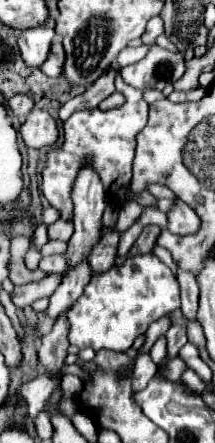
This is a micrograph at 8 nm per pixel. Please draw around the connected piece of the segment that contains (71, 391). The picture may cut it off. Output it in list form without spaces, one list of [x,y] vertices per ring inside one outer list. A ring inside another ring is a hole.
[[[65,374],[61,386],[63,386],[63,396],[67,396],[67,398],[77,398],[81,392],[81,380],[73,374]]]

